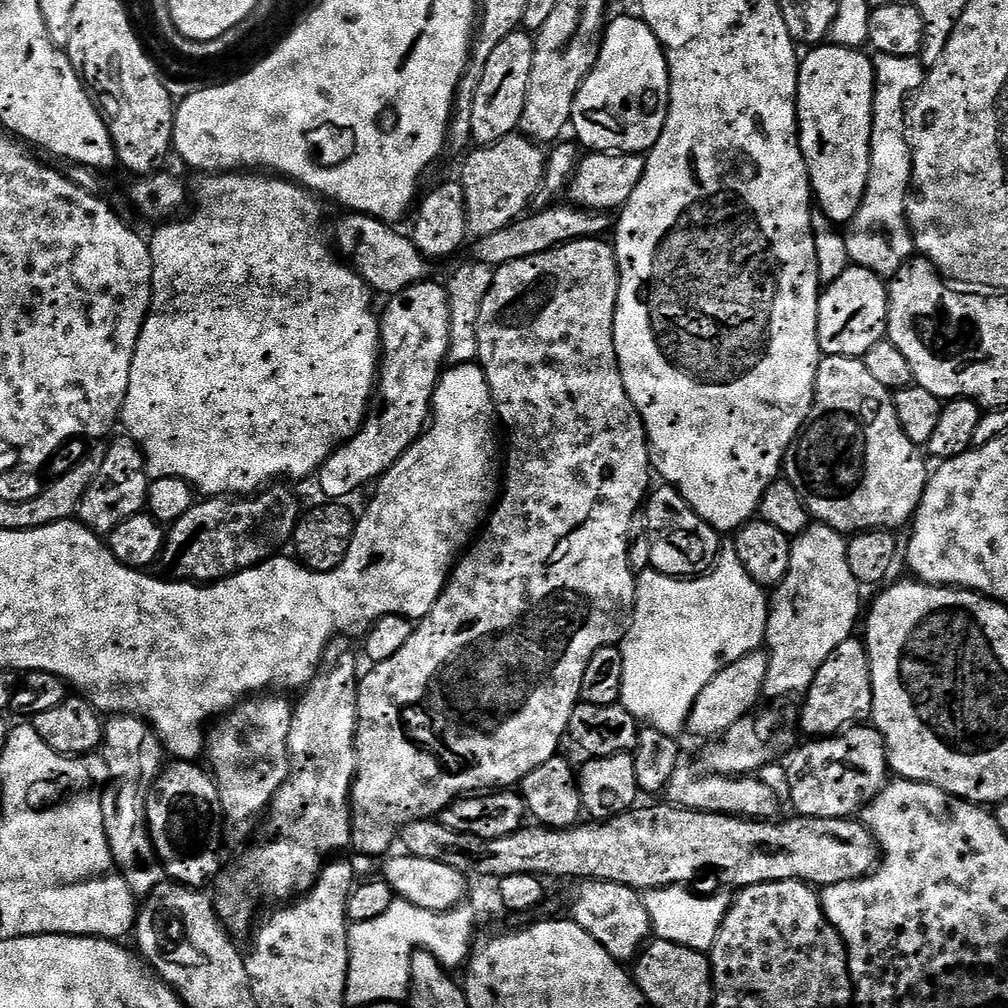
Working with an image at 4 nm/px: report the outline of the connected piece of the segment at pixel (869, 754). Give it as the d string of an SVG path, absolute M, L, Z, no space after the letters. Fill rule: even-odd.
M867 723L845 728L834 736L812 738L786 760L790 790L787 799L801 816L852 818L869 804L890 779L888 749L875 726Z

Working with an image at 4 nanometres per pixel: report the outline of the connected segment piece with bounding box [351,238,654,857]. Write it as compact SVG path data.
M589 238L589 239L587 239L587 240L571 240L571 241L570 241L570 242L569 242L569 244L558 244L558 245L556 245L556 247L554 247L554 248L551 248L551 249L550 249L550 250L546 250L546 251L545 251L545 252L543 252L543 253L542 253L542 254L534 254L534 255L533 255L533 256L531 256L531 257L530 257L530 258L522 258L522 259L521 259L521 260L519 260L519 261L518 261L518 262L510 262L510 263L509 263L509 264L504 264L504 265L502 265L502 267L500 267L500 268L498 268L498 269L495 269L495 276L494 276L494 278L493 278L493 284L492 284L492 285L491 285L491 286L490 286L490 290L489 290L489 293L488 293L488 294L486 294L486 298L485 298L485 301L484 301L484 302L482 302L482 304L481 304L481 310L480 310L480 313L479 313L479 314L478 314L478 322L477 322L477 354L478 354L478 363L479 363L479 365L480 365L480 369L482 369L482 371L484 371L484 373L485 373L485 374L486 374L486 382L487 382L487 383L488 383L488 385L489 385L489 386L490 386L490 394L491 394L491 395L492 395L492 403L493 403L493 405L494 405L494 412L495 412L495 415L496 415L496 416L497 416L497 417L498 417L498 420L499 420L499 423L500 423L500 424L501 424L501 425L502 425L502 428L503 428L503 431L504 431L504 428L505 428L505 430L506 430L506 431L508 431L508 432L509 432L509 436L508 436L508 464L507 464L507 460L506 460L506 467L505 467L505 468L504 468L504 469L503 469L503 472L502 472L502 491L501 491L501 493L500 493L500 495L499 495L499 497L498 497L498 499L497 499L497 501L496 501L496 503L495 503L495 505L494 505L494 507L493 507L493 509L492 509L492 511L491 511L491 513L490 513L490 515L489 515L489 517L488 517L488 519L487 519L487 521L486 521L486 523L485 523L485 524L484 524L484 525L483 525L483 528L482 528L482 531L481 531L481 532L480 532L480 533L479 533L479 535L477 535L477 536L476 536L476 537L475 537L475 540L474 540L474 543L473 543L473 544L472 544L472 545L471 545L471 547L469 547L469 548L468 548L468 549L467 549L467 551L465 551L465 552L464 552L464 553L463 553L463 555L461 555L461 556L460 556L460 557L459 557L459 559L457 559L457 561L456 561L456 563L455 563L455 565L454 565L454 567L453 567L453 570L452 570L452 574L451 574L451 576L449 576L449 577L448 577L448 582L447 582L447 584L445 584L445 586L444 586L444 589L443 589L443 590L442 590L442 594L441 594L441 595L440 595L440 597L439 597L439 598L438 598L438 602L434 602L434 606L433 606L433 607L432 607L432 609L431 609L431 610L429 610L429 611L428 611L428 612L427 612L427 614L425 614L425 616L424 616L424 617L422 617L422 619L421 619L421 620L420 620L420 621L419 621L419 623L417 623L417 624L416 624L416 625L415 625L415 627L413 627L413 630L412 630L412 633L411 633L411 634L410 634L410 639L408 639L408 641L406 641L406 646L402 646L402 650L398 650L398 654L394 654L394 658L386 658L386 659L385 659L385 660L383 660L383 661L382 661L382 663L381 663L381 664L372 664L372 665L371 665L371 667L369 667L369 669L370 669L370 670L369 670L369 672L368 672L368 673L366 673L366 674L365 674L365 676L364 676L364 673L363 673L363 675L361 675L361 676L360 676L360 677L359 677L359 680L358 680L358 722L357 722L357 723L356 723L356 778L355 778L355 780L353 780L353 782L352 782L352 798L351 798L351 802L352 802L352 848L353 848L353 849L355 849L355 851L357 851L357 850L358 850L358 851L360 851L360 852L361 852L361 854L362 854L362 855L364 855L364 856L380 856L380 855L381 855L381 856L380 856L380 857L383 857L383 856L384 856L384 855L385 855L385 853L384 853L384 854L383 854L383 852L384 852L384 851L386 851L386 850L387 850L387 848L388 848L388 847L390 847L390 846L391 846L391 844L392 844L392 843L393 843L393 844L394 844L394 845L395 845L395 844L396 844L396 843L397 843L397 840L398 840L398 837L399 837L399 834L400 834L400 832L401 832L401 830L403 830L403 829L404 829L404 828L405 828L405 826L406 826L406 825L407 825L407 824L409 824L409 823L410 823L410 822L418 822L418 821L419 821L419 820L430 820L430 819L433 819L433 818L436 818L436 817L439 817L439 815L440 815L440 811L441 811L441 810L443 810L443 809L444 809L444 808L445 808L445 807L446 807L446 806L450 806L450 805L451 805L451 804L453 804L453 802L454 802L454 801L455 801L455 800L459 800L459 799L460 799L460 797L461 797L461 796L466 796L466 795L469 795L469 794L476 794L476 793L479 793L479 792L480 792L480 791L481 791L481 790L492 790L492 789L495 789L495 788L496 788L496 787L497 787L497 786L516 786L516 785L519 785L519 783L520 783L520 781L521 781L521 780L524 780L524 779L525 779L525 778L526 778L526 774L530 774L530 770L534 770L534 769L535 769L535 768L537 768L537 767L538 767L538 766L542 766L542 762L546 762L546 761L547 761L547 760L549 760L549 758L550 758L550 757L552 757L552 756L555 756L555 755L557 755L557 753L559 753L559 752L560 752L560 751L561 751L561 749L560 749L560 739L562 739L562 738L563 738L563 739L565 739L565 736L566 736L566 733L567 733L567 731L568 731L568 723L569 723L569 722L570 722L570 714L571 714L571 713L572 713L572 712L573 712L573 711L574 711L574 709L576 709L576 706L577 706L577 704L579 704L579 703L581 703L581 698L580 698L580 691L581 691L581 690L582 690L582 674L586 674L586 666L587 666L587 664L588 664L588 663L590 663L590 658L591 658L591 657L592 657L592 655L593 655L593 654L594 654L594 653L596 653L596 652L597 652L597 651L598 651L598 650L602 650L602 649L603 649L603 648L607 648L607 647L609 647L609 646L616 646L616 645L619 645L619 644L620 644L620 643L621 643L621 641L623 641L623 638L624 638L624 635L626 635L626 634L627 634L627 633L628 633L628 628L629 628L629 627L630 627L630 626L631 626L631 625L632 625L632 615L633 615L633 614L634 614L634 610L635 610L635 609L636 609L636 582L637 582L637 577L636 577L636 576L635 576L635 575L634 575L634 573L633 573L633 571L632 571L632 567L631 567L631 566L630 566L630 562L629 562L629 561L628 561L628 531L629 531L629 530L630 530L630 526L631 526L631 525L632 525L632 519L633 519L633 518L634 518L634 517L635 517L635 516L637 516L637 514L638 514L638 513L639 513L639 512L640 512L640 511L641 511L641 508L642 508L642 505L643 505L643 504L644 504L644 503L645 503L645 500L646 500L646 497L647 497L647 496L648 496L648 495L649 495L649 492L650 492L650 487L649 487L649 488L648 488L648 479L650 479L650 478L651 478L651 479L653 479L653 476L654 476L654 469L653 469L653 467L652 467L652 458L651 458L651 456L649 456L649 455L648 455L648 435L647 435L647 434L646 434L646 430L645 430L645 429L644 429L644 423L643 423L643 422L642 422L642 418L641 418L641 417L640 417L640 415L639 415L639 414L638 414L638 410L637 410L637 409L636 409L636 407L635 407L635 406L634 406L634 402L630 402L630 398L629 398L629 397L628 397L628 395L627 395L627 394L626 394L626 386L625 386L625 385L624 385L624 383L623 383L623 382L622 382L622 374L621 374L621 373L620 373L620 363L619 363L619 362L618 362L618 354L617 354L617 353L616 353L616 351L615 351L615 350L614 350L614 314L615 314L615 313L616 313L616 303L617 303L617 302L618 302L618 286L619 286L619 285L620 285L620 272L619 272L619 270L618 270L618 262L617 262L617 261L616 261L616 250L615 250L615 247L613 247L613 245L612 245L612 244L611 244L611 243L609 243L609 241L608 241L608 244L607 244L607 242L606 242L606 241L607 241L607 239L604 239L604 238Z

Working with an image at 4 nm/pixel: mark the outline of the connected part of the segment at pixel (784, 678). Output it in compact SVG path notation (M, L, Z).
M819 522L809 523L808 529L792 540L790 570L786 570L786 578L782 578L770 596L768 629L764 635L768 654L764 683L767 699L780 700L795 692L807 692L822 662L826 662L842 642L853 639L855 632L852 631L855 628L857 631L862 616L862 585L850 574L847 549L848 540L841 533Z

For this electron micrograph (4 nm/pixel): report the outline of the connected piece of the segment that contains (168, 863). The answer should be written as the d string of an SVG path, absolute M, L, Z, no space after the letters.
M199 763L170 764L152 783L152 792L148 795L148 828L167 875L175 883L204 890L222 871L220 847L226 844L226 821L220 790L215 779L199 768Z

